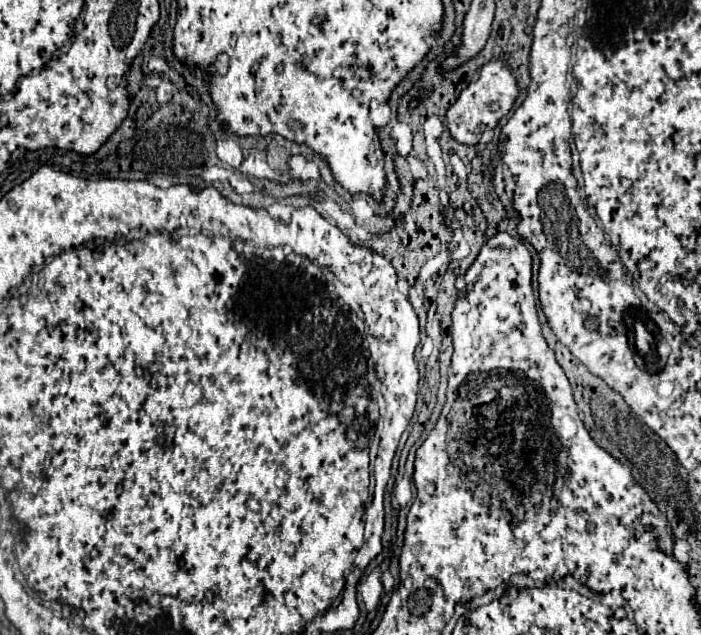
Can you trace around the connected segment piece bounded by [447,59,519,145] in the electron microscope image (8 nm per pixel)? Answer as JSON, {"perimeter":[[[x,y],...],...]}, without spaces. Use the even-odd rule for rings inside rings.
{"perimeter":[[[501,59],[489,61],[481,69],[481,79],[477,79],[467,89],[463,89],[455,105],[447,111],[447,127],[449,127],[451,137],[465,145],[479,143],[481,133],[485,129],[493,129],[509,113],[517,97],[519,97],[519,87],[509,65]]]}

